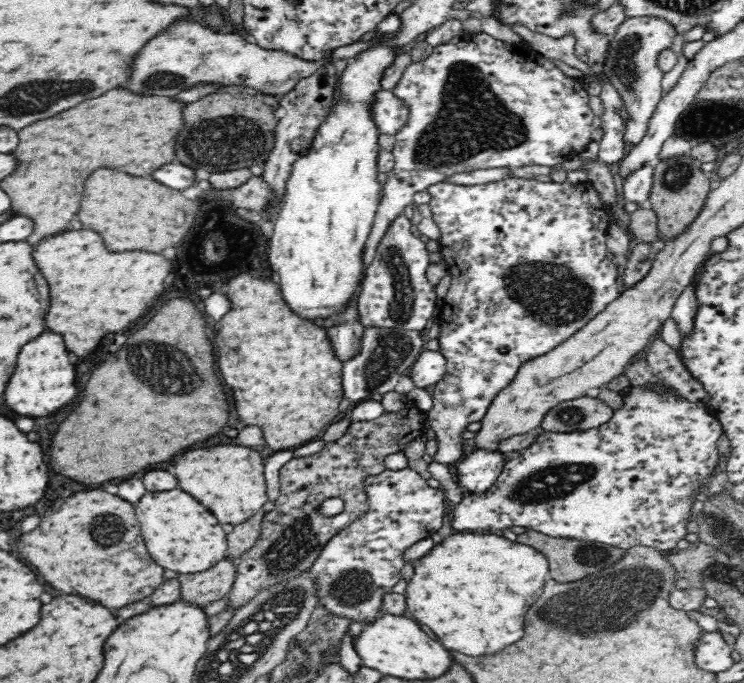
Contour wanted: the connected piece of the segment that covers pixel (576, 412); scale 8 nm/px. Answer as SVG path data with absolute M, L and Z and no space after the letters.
M589 393L582 398L560 402L552 407L545 414L540 431L567 433L590 430L608 422L614 411L597 395Z

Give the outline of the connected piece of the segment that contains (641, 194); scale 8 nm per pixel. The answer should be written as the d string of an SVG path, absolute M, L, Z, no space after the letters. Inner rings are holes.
M646 162L623 180L624 198L629 202L637 202L638 208L651 208L648 196L653 185L654 169L654 163Z

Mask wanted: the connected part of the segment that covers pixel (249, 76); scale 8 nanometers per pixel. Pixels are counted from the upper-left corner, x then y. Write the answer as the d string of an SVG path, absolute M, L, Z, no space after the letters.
M182 19L168 32L156 36L148 42L148 46L142 48L142 52L134 60L134 74L128 90L146 96L175 97L198 85L214 85L214 93L242 90L280 98L294 90L300 80L314 74L324 63L334 62L336 58L354 58L368 46L372 46L372 41L356 41L348 46L340 46L339 49L330 51L328 60L318 63L286 52L266 50L256 43L247 42L237 33L212 32L192 19Z

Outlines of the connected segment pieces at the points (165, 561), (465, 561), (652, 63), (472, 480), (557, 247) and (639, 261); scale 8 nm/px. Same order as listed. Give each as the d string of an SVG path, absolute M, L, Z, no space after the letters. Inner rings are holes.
M180 488L168 492L146 492L136 504L136 518L140 520L147 551L163 569L179 574L198 573L212 568L227 556L227 534L219 520Z
M452 532L434 545L436 548L432 548L426 555L419 560L412 561L411 564L414 568L414 576L407 584L405 589L405 601L408 604L408 608L405 608L405 614L412 614L412 618L416 618L422 626L428 626L440 640L440 644L448 650L456 650L456 652L462 652L462 654L470 654L470 656L482 656L482 654L494 654L494 652L500 652L504 646L516 642L522 638L524 634L524 614L526 610L532 606L532 602L536 602L536 598L542 594L542 588L544 588L544 574L548 572L548 560L538 552L534 550L532 546L526 546L526 544L518 544L518 542L510 542L506 540L504 536L496 536L496 534L462 534L458 532Z
M642 16L628 17L620 24L616 35L611 38L608 62L603 66L602 70L604 74L608 76L611 85L620 93L625 104L625 109L628 111L628 114L630 114L630 120L625 120L625 124L627 125L625 126L624 135L628 147L638 144L638 142L642 140L642 137L646 133L650 116L652 116L652 113L663 96L660 83L665 72L660 70L660 67L656 64L656 58L658 58L658 54L660 54L662 50L671 48L676 36L678 36L676 27L665 18L660 18L658 16Z
M477 449L458 466L457 482L469 492L484 492L496 482L505 462L504 453L499 450Z
M514 176L499 180L498 182L489 182L484 184L452 184L447 180L429 186L428 194L430 201L432 218L438 229L440 229L439 253L442 262L446 265L446 270L451 275L450 289L444 302L439 304L439 310L436 315L439 325L439 351L446 357L447 364L444 376L433 384L430 393L433 402L427 412L428 426L431 437L436 441L436 452L433 454L433 460L440 464L456 464L462 458L462 433L467 430L471 422L480 422L490 403L496 398L496 395L503 388L506 388L520 369L532 357L539 357L553 348L556 348L561 342L568 340L573 334L576 334L583 326L592 320L600 312L606 310L616 298L623 293L623 288L618 286L618 265L614 264L606 256L608 248L608 228L615 222L614 212L611 211L616 202L606 201L602 194L598 192L590 181L578 182L572 184L569 180L562 183L540 182L535 179L516 178Z
M657 241L652 244L640 243L632 248L623 273L624 290L630 290L637 282L644 280L663 247L663 242Z

